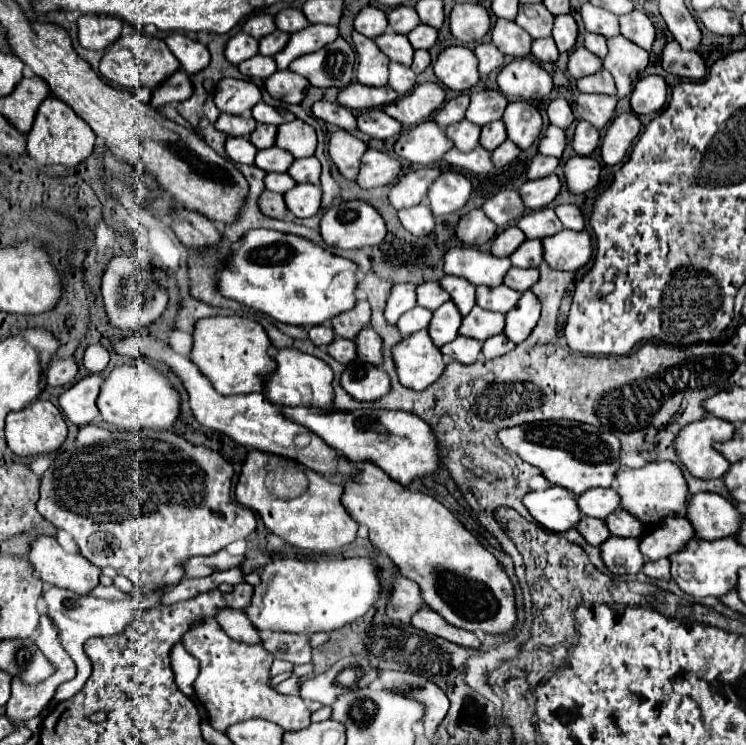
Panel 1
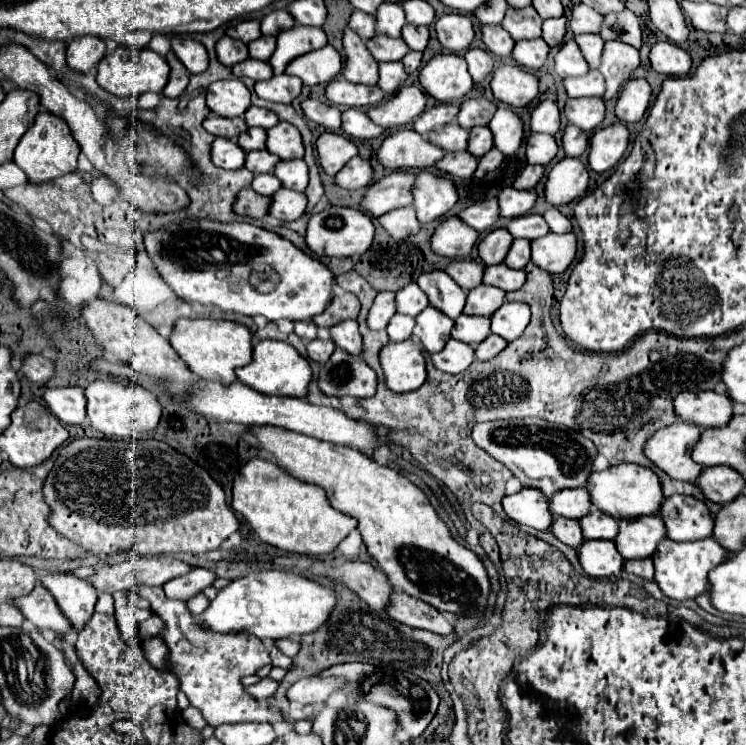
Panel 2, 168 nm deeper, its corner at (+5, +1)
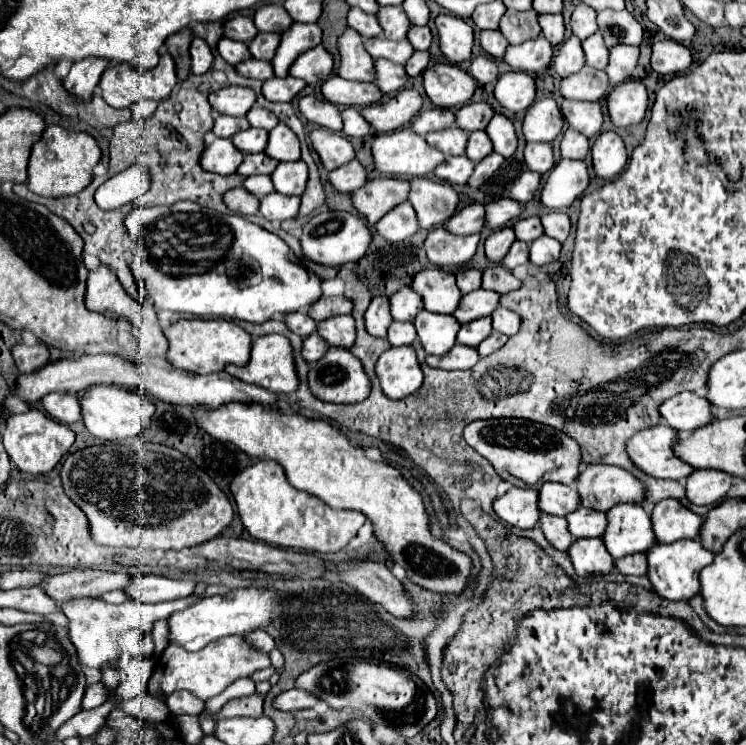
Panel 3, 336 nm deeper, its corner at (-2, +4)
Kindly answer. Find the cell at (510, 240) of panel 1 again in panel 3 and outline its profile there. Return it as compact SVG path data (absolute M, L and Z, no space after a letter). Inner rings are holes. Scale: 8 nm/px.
M505 226L505 228L495 230L495 232L485 240L485 254L487 254L487 258L489 258L491 262L499 264L499 262L507 256L507 252L509 252L509 248L511 248L513 242L515 242L515 232L513 232L513 228Z

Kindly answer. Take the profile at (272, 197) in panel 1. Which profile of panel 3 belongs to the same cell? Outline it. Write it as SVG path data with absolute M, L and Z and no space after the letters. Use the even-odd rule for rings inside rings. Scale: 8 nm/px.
M235 188L225 194L225 204L235 214L259 214L259 198L245 188Z

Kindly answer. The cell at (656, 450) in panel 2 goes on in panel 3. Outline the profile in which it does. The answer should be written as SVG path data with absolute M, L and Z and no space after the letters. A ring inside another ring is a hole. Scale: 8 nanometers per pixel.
M653 426L635 434L635 438L627 442L627 454L633 458L635 466L653 478L685 480L693 472L693 466L675 456L675 440L679 440L679 432L675 428Z

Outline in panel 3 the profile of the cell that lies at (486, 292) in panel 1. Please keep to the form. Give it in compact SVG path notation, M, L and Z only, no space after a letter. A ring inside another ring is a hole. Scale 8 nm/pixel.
M479 288L471 294L465 294L465 298L461 300L461 304L453 316L463 324L463 322L471 322L475 318L491 316L497 306L499 306L499 294Z

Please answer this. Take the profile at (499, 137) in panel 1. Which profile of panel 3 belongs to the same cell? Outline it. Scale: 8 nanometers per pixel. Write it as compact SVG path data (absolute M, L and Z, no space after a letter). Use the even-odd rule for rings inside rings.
M485 130L471 132L469 144L467 144L467 156L477 164L479 160L483 160L485 156L489 156L491 152L493 152L493 144L491 144L487 132Z

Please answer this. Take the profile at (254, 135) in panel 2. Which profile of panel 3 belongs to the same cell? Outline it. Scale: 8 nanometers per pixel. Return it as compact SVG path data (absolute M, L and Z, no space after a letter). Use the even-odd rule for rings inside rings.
M249 128L249 130L243 130L233 136L233 144L245 154L263 152L267 142L269 142L269 134L267 134L267 130L261 130L261 128Z

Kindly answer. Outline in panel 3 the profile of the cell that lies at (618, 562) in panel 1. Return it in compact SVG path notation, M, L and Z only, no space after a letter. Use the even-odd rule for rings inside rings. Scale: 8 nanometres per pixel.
M601 538L575 540L567 552L577 570L577 576L609 574L615 570L615 558L609 554Z

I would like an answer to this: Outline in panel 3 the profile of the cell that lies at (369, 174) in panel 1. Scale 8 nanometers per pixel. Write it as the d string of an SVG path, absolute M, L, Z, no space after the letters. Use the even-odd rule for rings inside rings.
M351 160L345 166L329 172L329 182L339 192L353 192L367 182L367 170L359 160Z

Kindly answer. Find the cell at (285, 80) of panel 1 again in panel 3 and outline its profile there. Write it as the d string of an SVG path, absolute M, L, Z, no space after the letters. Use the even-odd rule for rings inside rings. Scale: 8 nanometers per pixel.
M271 78L263 82L263 96L271 102L291 102L307 84L301 78Z

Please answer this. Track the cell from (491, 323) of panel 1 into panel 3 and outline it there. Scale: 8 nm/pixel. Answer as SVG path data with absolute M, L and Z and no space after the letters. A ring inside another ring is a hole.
M477 318L467 324L461 324L461 330L457 332L457 342L467 346L479 346L489 334L491 334L491 318Z

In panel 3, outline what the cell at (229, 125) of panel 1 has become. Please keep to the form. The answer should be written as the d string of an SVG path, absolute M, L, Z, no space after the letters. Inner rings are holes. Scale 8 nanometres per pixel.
M219 116L213 126L213 134L217 138L233 138L239 130L247 130L249 122L247 118L235 118L235 116Z

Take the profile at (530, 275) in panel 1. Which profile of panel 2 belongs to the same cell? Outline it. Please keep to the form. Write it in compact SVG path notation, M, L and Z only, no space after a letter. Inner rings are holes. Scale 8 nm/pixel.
M504 263L486 267L484 269L484 277L482 277L484 285L500 287L504 291L516 291L516 289L520 289L524 285L524 281L526 281L526 273L524 271L514 271L510 267L506 267Z

